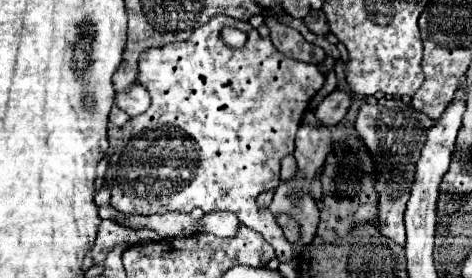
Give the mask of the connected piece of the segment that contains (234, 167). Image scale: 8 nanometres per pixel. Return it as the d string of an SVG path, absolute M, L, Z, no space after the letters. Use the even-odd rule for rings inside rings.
M215 16L211 18L207 24L199 26L185 42L171 42L169 46L153 46L153 48L147 48L141 56L139 56L139 74L137 74L137 82L141 86L147 88L149 96L151 96L151 106L131 118L125 126L113 126L109 124L109 144L111 144L111 160L109 160L109 168L107 168L107 174L105 174L105 180L109 184L109 190L111 190L111 206L119 212L131 212L131 214L141 214L141 216L151 216L151 214L165 214L165 212L181 212L181 214L189 214L193 208L201 208L205 214L209 212L221 212L221 210L227 210L227 212L233 212L237 214L237 218L241 220L243 226L259 232L277 252L277 258L281 262L287 262L293 258L293 246L285 240L279 224L275 222L275 216L265 208L261 210L257 206L257 196L261 192L267 192L267 190L273 190L279 186L279 164L285 156L293 154L295 150L295 134L297 134L297 128L299 128L299 122L311 102L311 98L323 88L325 84L325 74L323 70L319 70L319 66L315 64L305 64L305 62L295 62L291 58L287 58L285 54L281 54L279 50L275 50L273 42L269 38L263 38L259 36L259 32L249 24L249 22L241 22L241 20L233 20L229 16ZM229 26L229 28L237 28L241 32L247 34L247 42L243 48L231 48L227 46L223 40L221 40L221 30Z

